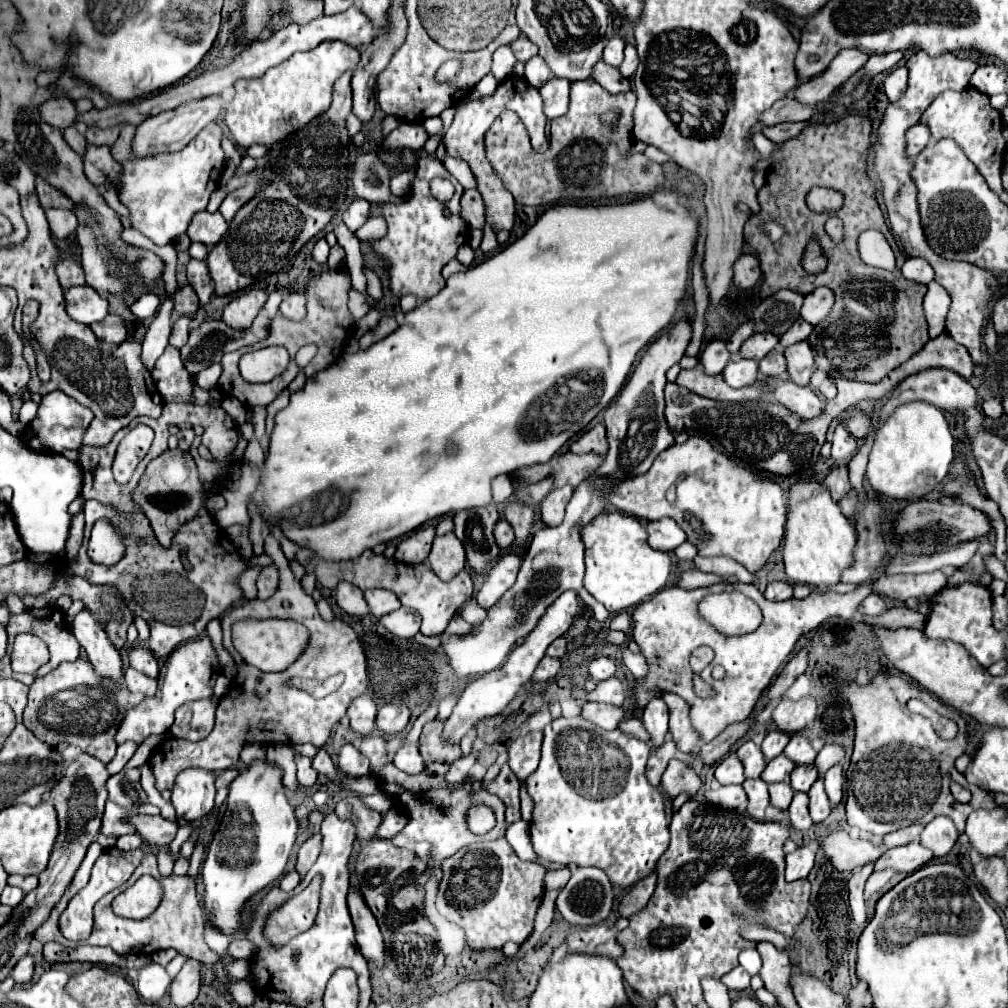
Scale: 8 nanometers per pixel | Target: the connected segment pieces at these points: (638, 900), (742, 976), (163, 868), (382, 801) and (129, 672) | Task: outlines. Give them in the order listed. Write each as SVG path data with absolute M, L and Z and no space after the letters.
M651 872L649 876L645 876L637 884L633 884L627 890L627 894L623 894L621 900L619 900L619 906L617 906L619 914L623 918L629 918L629 916L637 914L649 902L649 898L653 896L655 886L657 886L657 872Z
M737 966L737 968L733 968L731 972L727 972L721 980L727 984L729 990L737 990L737 992L741 992L741 990L749 988L751 976L749 976L741 966Z
M161 848L161 852L157 854L157 860L159 860L159 872L161 874L171 874L173 872L173 856L169 854L169 850Z
M377 792L377 794L373 794L373 796L365 796L363 802L365 802L369 808L373 808L373 810L377 810L377 812L381 812L381 814L385 814L385 812L391 808L391 798L389 798L385 792Z
M135 668L125 670L125 686L131 692L143 692L145 696L153 696L157 690L157 680L145 676L143 672L137 672Z

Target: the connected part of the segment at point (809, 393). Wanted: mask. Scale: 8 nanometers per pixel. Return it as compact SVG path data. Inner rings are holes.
M765 378L765 384L771 386L773 398L789 408L793 414L801 418L813 418L823 412L823 402L821 398L809 388L809 386L797 386L793 382L783 382L775 384L773 378Z

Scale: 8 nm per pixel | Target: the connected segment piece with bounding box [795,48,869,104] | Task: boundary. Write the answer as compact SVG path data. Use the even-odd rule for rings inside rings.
M849 48L849 50L841 50L831 64L827 66L827 70L807 82L801 82L799 88L795 88L795 98L801 104L817 104L827 100L845 80L849 80L855 72L859 72L865 62L867 62L867 54L857 50L857 48Z

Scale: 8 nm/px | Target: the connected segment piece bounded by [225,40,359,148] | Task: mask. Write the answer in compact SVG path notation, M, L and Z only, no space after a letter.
M326 40L311 52L297 52L287 62L271 68L261 78L239 80L235 84L235 98L227 106L225 124L241 148L253 144L269 146L283 140L287 134L303 128L315 116L323 114L331 104L331 90L335 80L345 70L355 70L359 50L343 41Z

